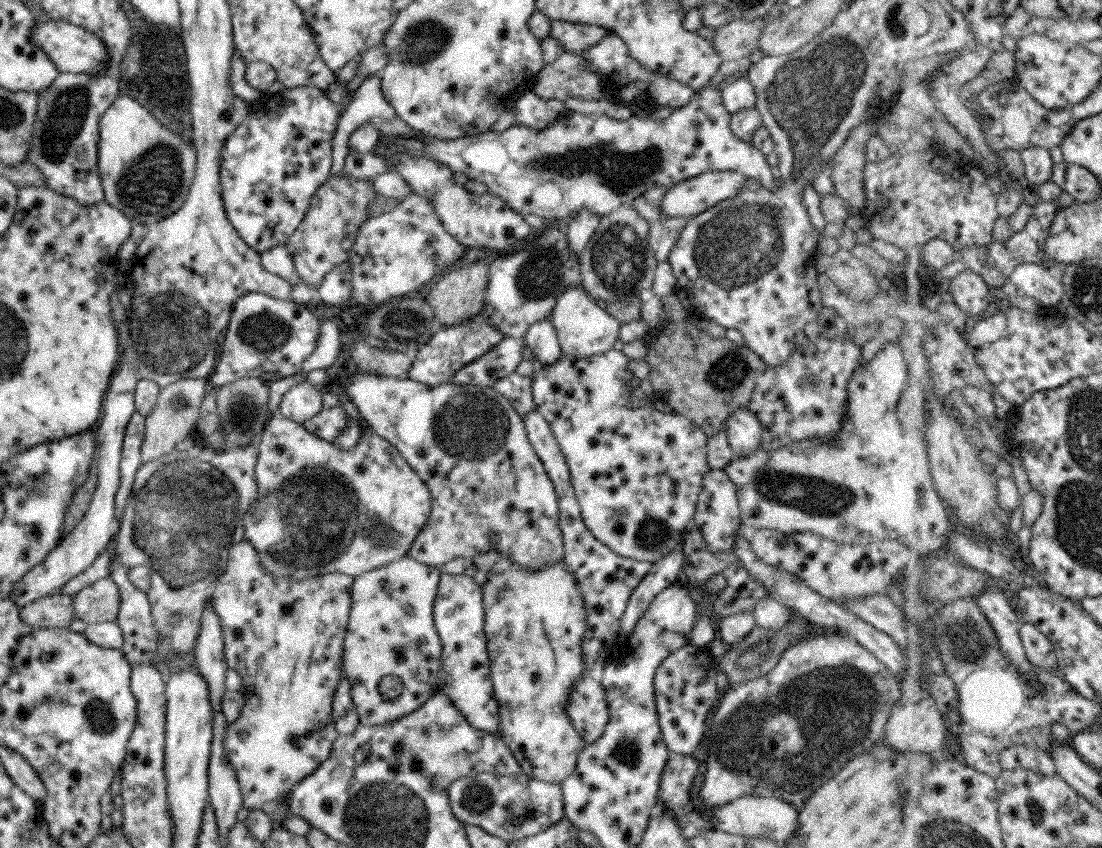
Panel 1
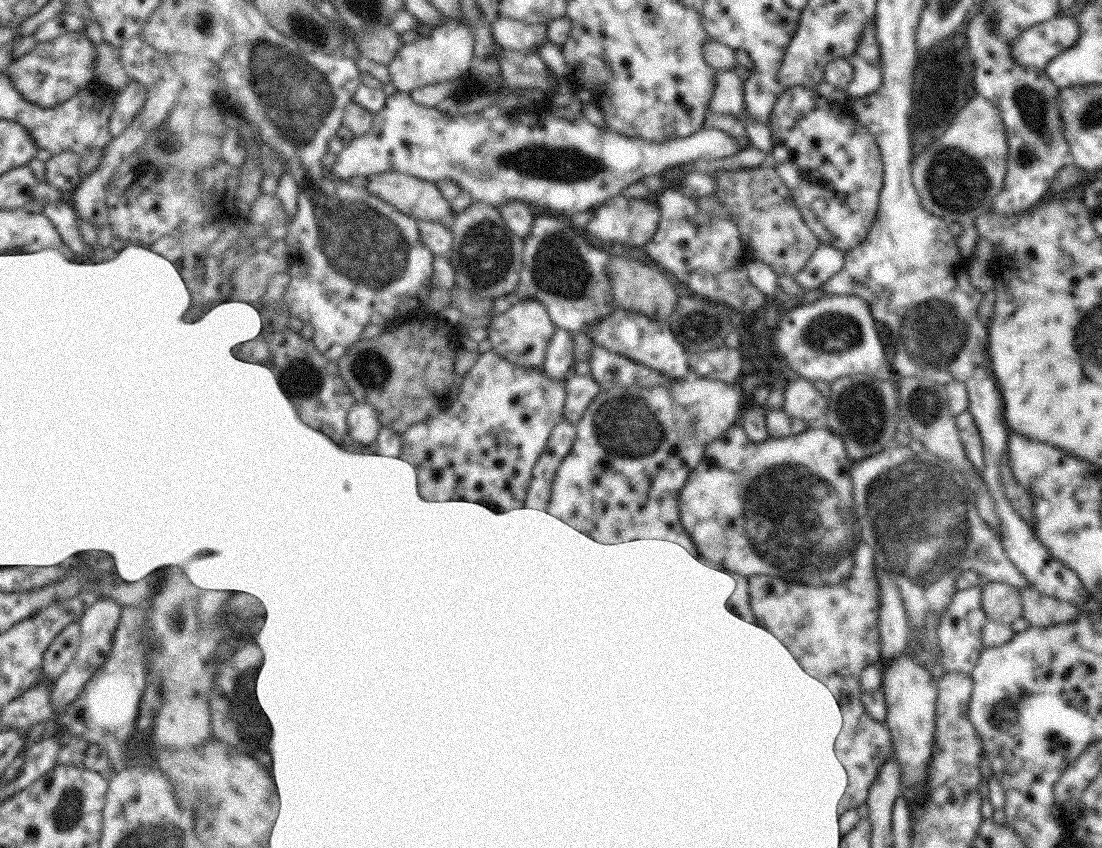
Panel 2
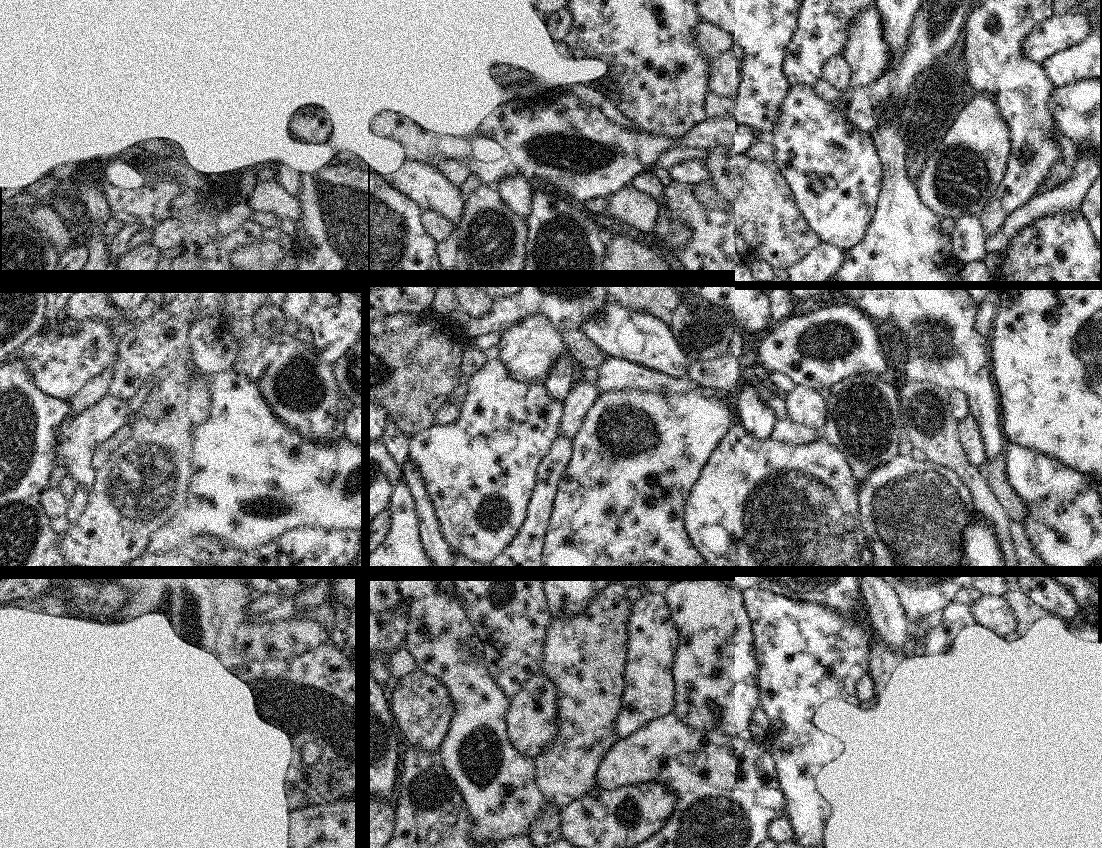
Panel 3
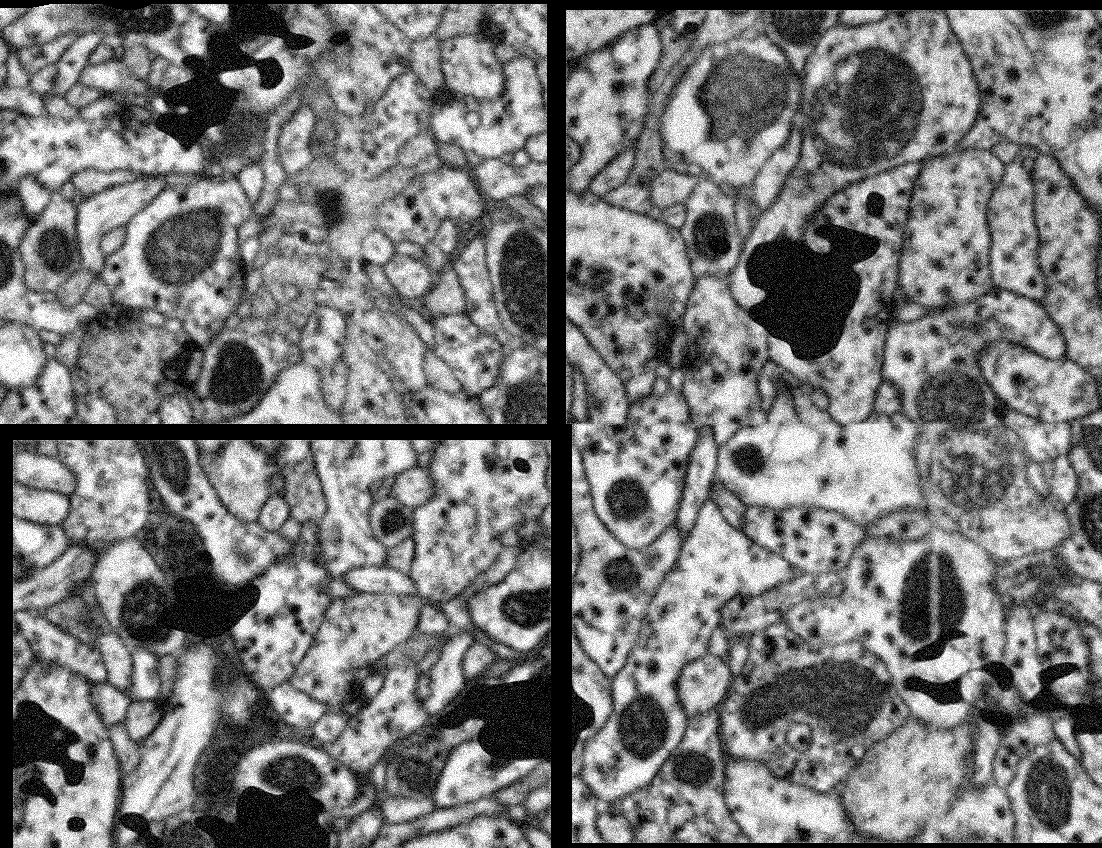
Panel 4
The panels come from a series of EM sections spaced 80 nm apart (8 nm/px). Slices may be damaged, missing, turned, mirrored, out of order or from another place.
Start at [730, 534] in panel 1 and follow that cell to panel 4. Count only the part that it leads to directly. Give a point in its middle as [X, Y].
[714, 563]

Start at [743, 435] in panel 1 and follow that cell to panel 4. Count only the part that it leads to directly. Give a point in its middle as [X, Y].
[175, 414]

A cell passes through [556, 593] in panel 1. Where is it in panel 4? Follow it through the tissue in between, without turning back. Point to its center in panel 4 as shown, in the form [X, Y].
[1067, 232]

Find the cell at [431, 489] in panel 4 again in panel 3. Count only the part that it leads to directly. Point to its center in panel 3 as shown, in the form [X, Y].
[712, 40]

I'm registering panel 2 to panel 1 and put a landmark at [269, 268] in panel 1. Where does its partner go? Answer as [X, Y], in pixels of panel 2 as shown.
[832, 268]

